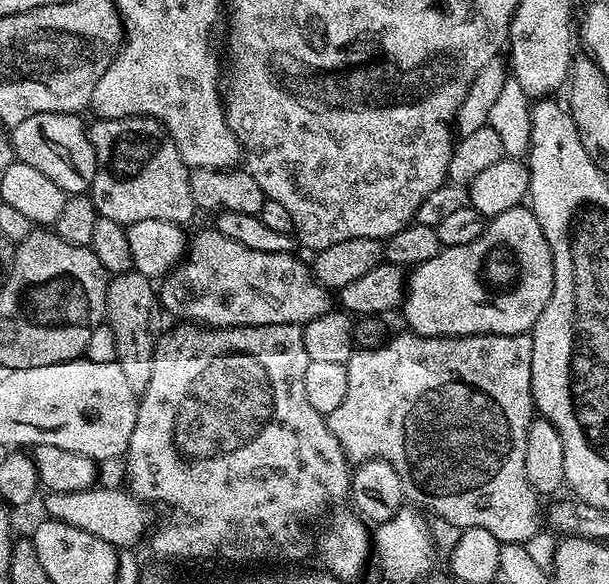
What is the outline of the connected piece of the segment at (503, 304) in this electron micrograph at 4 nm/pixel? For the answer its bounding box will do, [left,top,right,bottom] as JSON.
[403,204,553,338]

